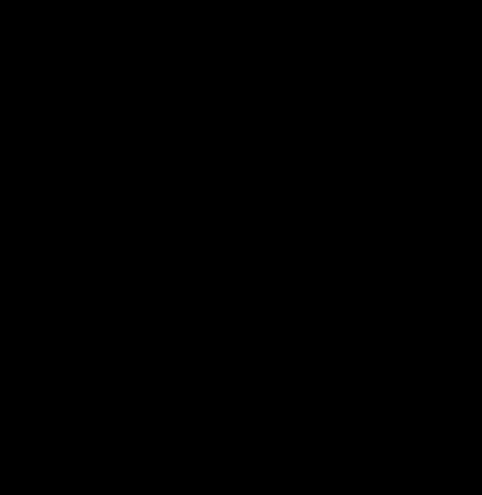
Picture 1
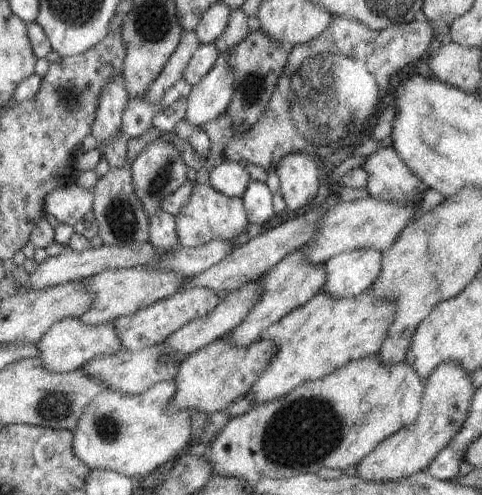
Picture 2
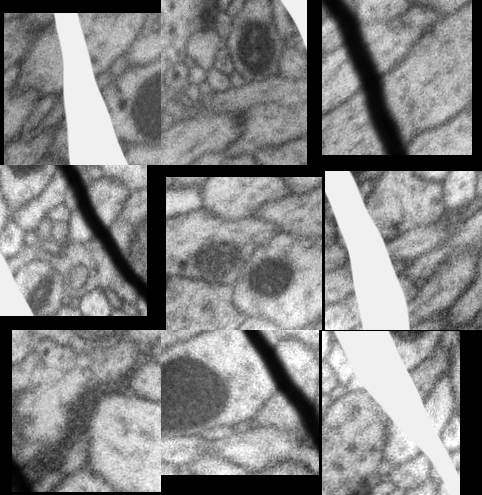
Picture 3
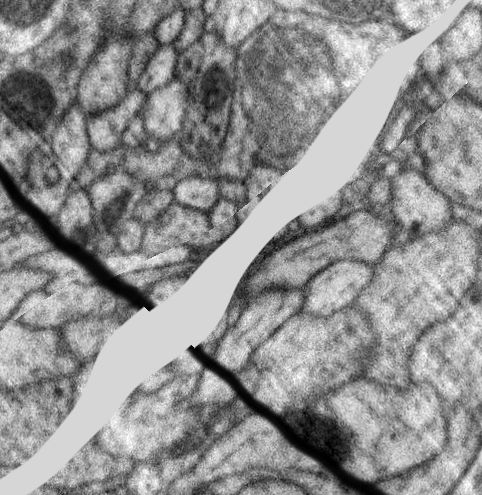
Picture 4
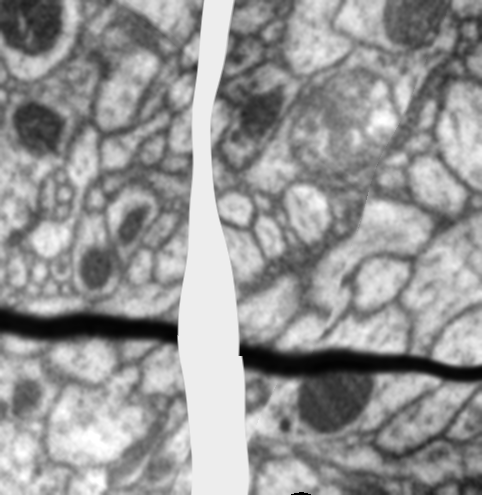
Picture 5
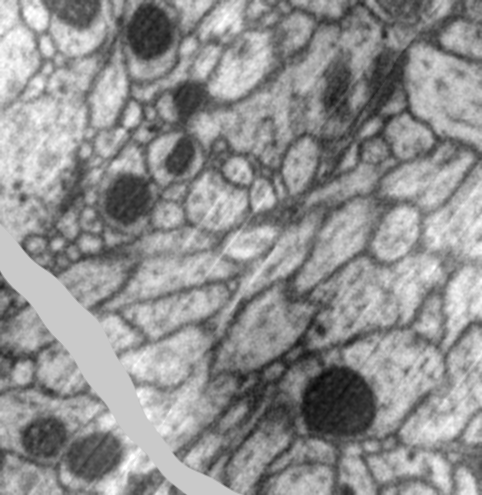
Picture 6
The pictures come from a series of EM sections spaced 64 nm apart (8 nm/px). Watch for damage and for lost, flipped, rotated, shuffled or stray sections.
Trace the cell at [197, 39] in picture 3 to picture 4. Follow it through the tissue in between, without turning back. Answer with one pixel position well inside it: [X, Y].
[70, 144]

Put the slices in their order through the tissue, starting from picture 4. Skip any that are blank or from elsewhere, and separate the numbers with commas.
4, 5, 2, 3, 6

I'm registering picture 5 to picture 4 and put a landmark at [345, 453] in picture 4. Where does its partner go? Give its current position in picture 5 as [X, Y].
[363, 394]

